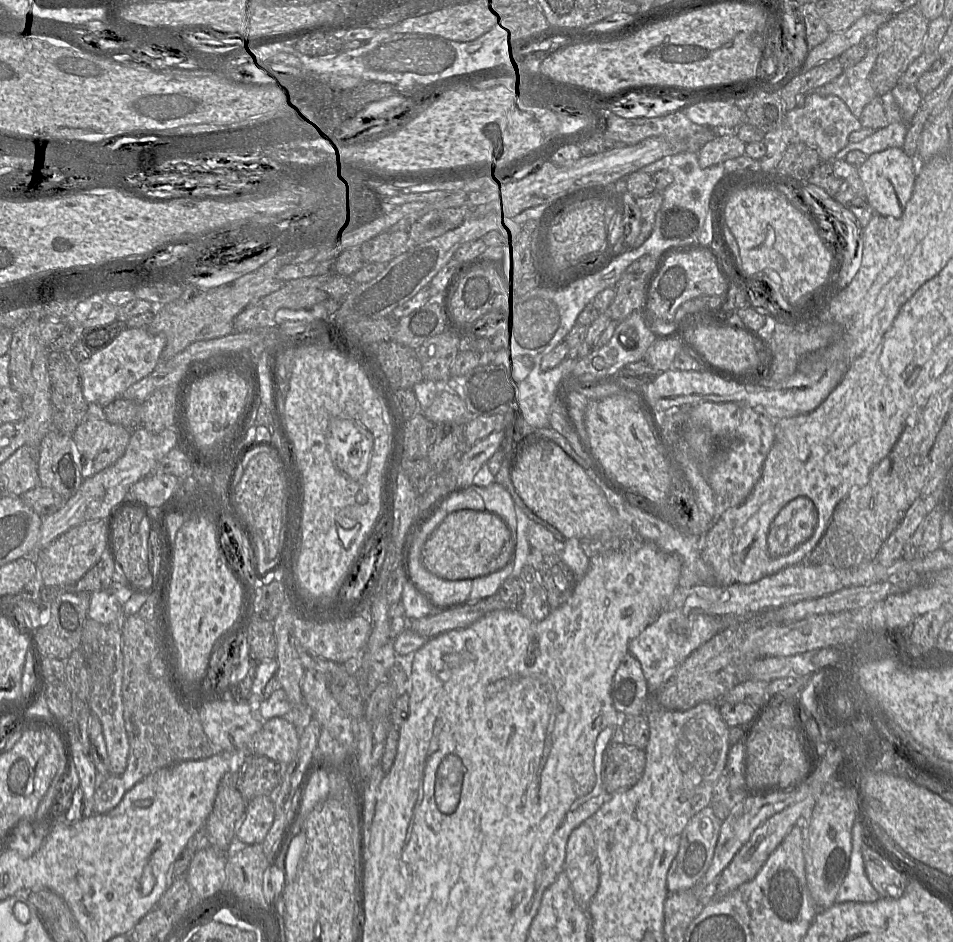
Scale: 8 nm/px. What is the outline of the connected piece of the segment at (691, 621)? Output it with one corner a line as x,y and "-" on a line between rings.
663,610
628,646
629,652
641,664
649,695
667,681
673,671
701,645
738,622
733,619
743,618
746,617
713,616
701,610

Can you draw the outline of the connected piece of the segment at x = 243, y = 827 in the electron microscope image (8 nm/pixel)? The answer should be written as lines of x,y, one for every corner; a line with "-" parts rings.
258,796
248,801
236,839
248,845
261,844
273,824
274,812
274,803
269,796

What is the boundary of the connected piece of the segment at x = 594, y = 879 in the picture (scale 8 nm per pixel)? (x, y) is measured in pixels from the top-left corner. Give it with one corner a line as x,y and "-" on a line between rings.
587,823
575,828
569,836
564,871
576,900
588,911
599,887
600,870
595,837

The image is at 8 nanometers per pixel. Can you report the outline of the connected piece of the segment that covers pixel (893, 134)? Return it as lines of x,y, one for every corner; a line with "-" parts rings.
905,122
891,123
886,127
876,130
873,134
857,143
848,143
836,155
836,160
845,160
846,155
852,150
860,150
867,155
883,151
887,148
902,148
908,130

